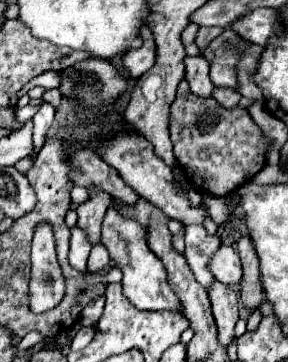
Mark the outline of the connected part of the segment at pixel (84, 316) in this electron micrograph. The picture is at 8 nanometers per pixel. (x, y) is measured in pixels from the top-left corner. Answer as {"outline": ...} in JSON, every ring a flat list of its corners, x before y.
{"outline":[[104,298,92,300,92,302,84,308,84,312,80,314,80,324,94,328,96,322,100,320,100,314,102,314,102,312,104,312]]}

